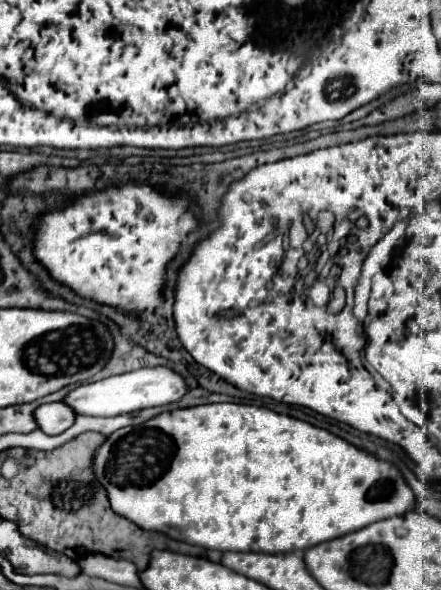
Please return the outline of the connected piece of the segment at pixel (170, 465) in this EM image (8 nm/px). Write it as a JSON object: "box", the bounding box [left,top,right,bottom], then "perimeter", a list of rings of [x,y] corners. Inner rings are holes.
{"box":[93,403,417,553],"perimeter":[[[213,403],[213,405],[197,405],[187,409],[175,409],[165,411],[149,421],[145,421],[141,427],[131,425],[125,429],[117,429],[107,437],[107,441],[97,447],[97,453],[93,457],[93,471],[101,487],[105,487],[111,509],[133,521],[137,527],[145,531],[159,531],[169,535],[171,539],[179,539],[191,545],[199,545],[205,549],[217,549],[217,551],[259,551],[259,553],[291,553],[291,551],[305,551],[313,545],[319,545],[323,541],[343,537],[351,531],[363,529],[375,521],[383,521],[395,515],[405,515],[413,509],[417,509],[417,497],[413,489],[405,483],[399,469],[387,461],[381,461],[347,441],[335,437],[333,433],[325,429],[317,429],[305,421],[293,419],[289,415],[279,415],[265,407],[255,405],[235,405],[235,403]]]}

